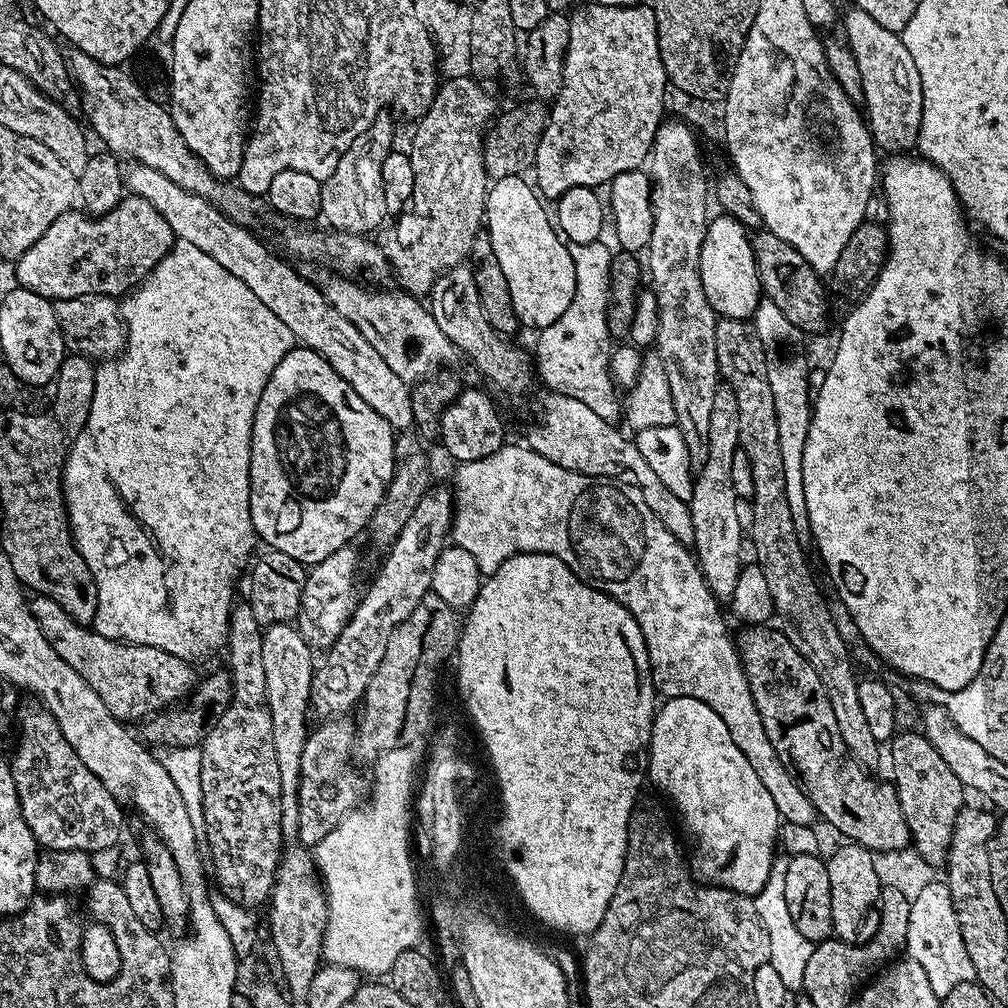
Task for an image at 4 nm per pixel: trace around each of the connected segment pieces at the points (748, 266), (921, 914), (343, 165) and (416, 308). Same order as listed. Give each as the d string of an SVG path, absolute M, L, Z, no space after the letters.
M718 214L709 221L699 254L699 276L707 301L719 317L749 321L762 299L752 241L747 229L734 217Z
M935 878L926 884L911 897L909 929L903 947L907 959L918 962L926 971L926 978L934 994L939 997L945 996L962 982L974 982L976 977L952 908L953 899L945 881Z
M382 114L338 158L334 174L322 181L322 206L320 216L329 229L353 232L356 236L372 234L372 231L389 215L386 210L386 194L382 194L382 162L388 157L392 144L392 120Z
M332 274L329 277L328 285L323 285L322 291L330 306L334 306L334 310L338 310L338 314L342 314L346 322L354 322L354 326L358 326L358 334L362 334L362 338L366 338L366 342L370 342L370 346L378 350L379 356L386 361L386 366L390 366L390 370L394 370L394 374L398 374L398 378L405 380L408 385L418 384L430 376L435 376L448 366L452 359L457 359L456 347L452 345L450 338L446 338L446 334L442 334L438 322L434 322L431 311L425 305L423 308L420 305L423 303L417 297L410 296L403 290L398 290L397 293L367 292L362 285L352 284L356 282L343 275Z

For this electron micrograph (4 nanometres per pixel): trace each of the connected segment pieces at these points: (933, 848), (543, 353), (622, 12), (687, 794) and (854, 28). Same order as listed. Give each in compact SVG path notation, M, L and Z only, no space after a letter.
M900 730L892 737L892 776L900 799L906 826L912 835L911 847L927 864L943 865L948 858L952 827L956 815L965 807L966 789L964 783L946 766L942 754L924 737L921 731Z
M595 240L589 244L568 244L574 262L574 298L558 322L539 329L534 351L534 364L538 376L544 379L544 388L570 398L578 398L590 406L602 422L619 425L622 420L622 396L614 383L609 356L614 349L612 335L606 326L606 306L610 290L610 262L613 249Z
M592 2L586 6L575 7L569 15L568 25L570 26L570 40L567 42L566 58L563 60L562 90L553 100L549 109L548 124L544 127L543 136L539 140L538 154L532 167L537 191L548 200L557 200L566 190L574 188L601 187L607 185L622 173L628 173L641 169L652 151L654 134L660 127L664 114L664 98L668 91L668 76L665 67L662 66L661 51L658 50L657 19L654 17L653 8L650 4L634 2L630 7L602 6L598 2Z
M673 696L665 699L657 707L652 721L652 741L648 744L648 770L646 776L650 784L653 784L658 791L665 792L672 799L673 806L680 811L680 820L684 823L685 830L692 835L692 844L696 847L696 857L693 860L691 857L690 868L696 879L706 884L715 884L717 888L729 888L743 896L755 898L766 886L766 882L770 878L770 870L774 859L772 851L778 848L778 833L782 827L782 821L778 814L778 806L774 806L774 798L770 798L766 786L762 786L758 774L754 774L754 766L750 766L746 754L742 754L742 750L738 750L738 746L734 746L734 738L730 738L730 730L726 726L726 722L722 722L722 718L718 718L718 714L714 714L714 710L710 710L710 706L706 706L706 702L698 702L698 698Z
M849 7L848 13L843 13L842 24L844 20L844 32L848 35L846 40L847 45L852 49L852 57L856 60L858 66L858 74L860 75L860 91L862 93L862 104L866 109L866 123L868 131L872 134L872 142L876 145L877 149L884 154L904 154L909 150L916 148L916 139L920 133L920 127L922 126L922 78L918 78L918 66L914 66L914 58L910 58L910 50L906 50L904 45L904 37L899 32L891 32L886 30L886 26L878 26L878 22L874 22L874 18L870 18L870 14L866 14L866 10L861 8Z

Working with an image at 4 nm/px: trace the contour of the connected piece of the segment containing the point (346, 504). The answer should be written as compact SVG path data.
M294 346L286 354L286 358L282 358L282 362L274 366L274 374L270 374L270 382L266 382L266 390L262 390L262 398L258 398L258 410L254 414L250 442L250 518L257 537L263 543L265 540L271 551L290 554L290 558L305 566L322 562L339 548L351 545L352 539L367 529L378 502L382 502L382 494L390 482L398 459L396 436L390 422L386 422L382 414L377 414L370 406L366 406L366 402L362 402L362 398L354 394L354 386L350 386L350 382L346 382L346 378L342 378L342 374L338 374L338 370L334 370L334 366L326 362L326 358L322 358L322 354L303 346Z

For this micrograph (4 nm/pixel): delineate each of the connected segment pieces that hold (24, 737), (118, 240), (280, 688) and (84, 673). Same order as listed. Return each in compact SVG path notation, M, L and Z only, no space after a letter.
M46 710L41 711L41 716L38 717L37 720L28 720L21 728L19 725L18 736L19 732L20 741L16 744L16 753L11 753L10 756L12 777L14 778L14 786L18 790L18 802L22 806L22 818L26 818L26 826L30 826L37 845L39 845L41 849L50 852L87 852L89 854L102 851L104 848L117 847L117 845L120 844L120 831L124 828L124 812L120 809L119 802L116 801L117 797L97 776L90 774L90 770L86 770L86 766L82 762L82 758L78 758L74 746L70 746L70 742L66 742L66 738L62 734L62 730L58 726L55 718Z
M128 194L122 203L114 206L114 210L110 210L105 216L93 218L83 210L69 210L54 218L54 222L50 222L50 230L46 230L46 234L42 234L42 238L38 238L38 242L34 242L34 246L30 246L30 250L26 250L26 254L15 261L15 283L53 302L83 296L120 298L147 278L154 265L166 258L173 243L170 222L166 222L166 218L162 218L162 214L158 214L158 210L150 206L150 202L140 196Z
M291 623L270 624L263 629L262 665L266 674L266 698L273 723L275 753L281 775L281 830L288 838L296 836L299 810L299 762L308 740L312 699L313 649L300 637L299 627Z
M33 595L30 607L42 634L46 634L46 642L54 646L58 658L62 658L66 666L82 676L86 686L90 686L90 690L94 690L94 694L106 702L106 710L110 710L110 714L121 722L140 722L181 703L197 683L198 676L192 673L188 665L191 663L185 657L158 650L154 646L126 644L123 640L106 638L70 618L70 614L66 614L58 602L45 596Z

